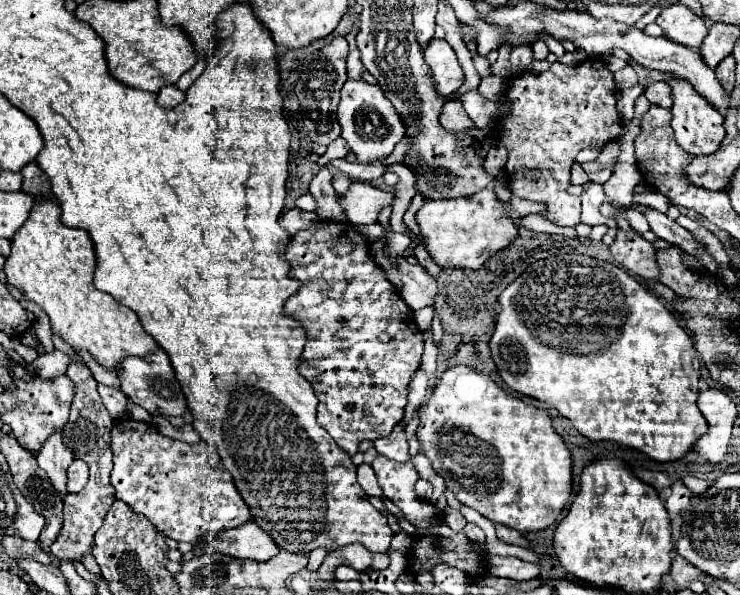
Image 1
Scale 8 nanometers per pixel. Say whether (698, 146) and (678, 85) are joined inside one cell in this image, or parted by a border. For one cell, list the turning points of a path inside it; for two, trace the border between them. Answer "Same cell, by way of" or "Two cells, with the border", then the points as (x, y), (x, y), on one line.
Same cell, by way of (699, 136), (696, 127), (691, 115)

